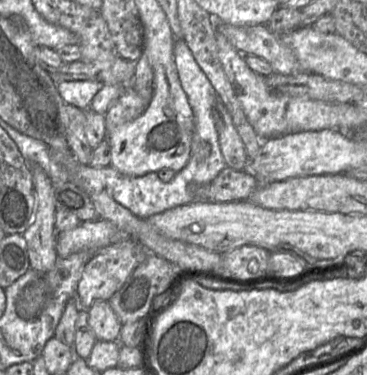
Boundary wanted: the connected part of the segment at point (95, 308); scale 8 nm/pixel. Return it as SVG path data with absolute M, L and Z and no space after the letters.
M97 301L93 303L88 309L83 309L80 306L80 311L81 310L87 310L88 324L91 330L93 331L97 341L118 341L122 323L111 308L108 301Z

